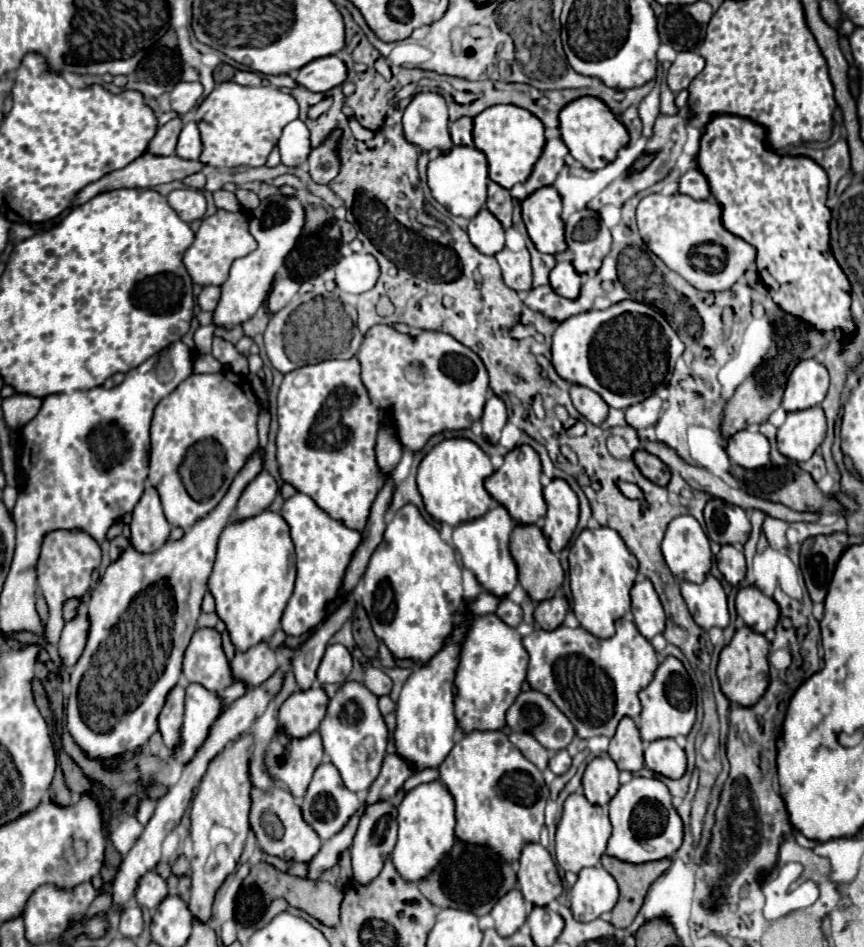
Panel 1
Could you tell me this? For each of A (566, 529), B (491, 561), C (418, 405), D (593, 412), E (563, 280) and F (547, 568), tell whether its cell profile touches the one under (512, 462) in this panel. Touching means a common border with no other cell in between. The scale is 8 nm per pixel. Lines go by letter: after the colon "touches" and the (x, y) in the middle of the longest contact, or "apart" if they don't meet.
A: touches (546, 505)
B: touches (507, 512)
C: apart
D: apart
E: apart
F: touches (528, 524)

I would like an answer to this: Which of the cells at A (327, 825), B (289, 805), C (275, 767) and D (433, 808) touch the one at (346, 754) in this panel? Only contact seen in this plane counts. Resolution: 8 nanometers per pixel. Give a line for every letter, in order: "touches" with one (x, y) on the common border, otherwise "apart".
A: touches (341, 776)
B: apart
C: touches (322, 743)
D: apart

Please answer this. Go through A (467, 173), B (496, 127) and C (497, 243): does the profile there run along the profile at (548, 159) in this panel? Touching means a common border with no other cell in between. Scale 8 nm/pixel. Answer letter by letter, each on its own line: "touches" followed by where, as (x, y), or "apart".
A: apart
B: touches (536, 162)
C: apart

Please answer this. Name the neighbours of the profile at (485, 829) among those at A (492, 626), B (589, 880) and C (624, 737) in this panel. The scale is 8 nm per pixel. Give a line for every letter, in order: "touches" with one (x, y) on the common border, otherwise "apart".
A: touches (481, 730)
B: apart
C: apart

